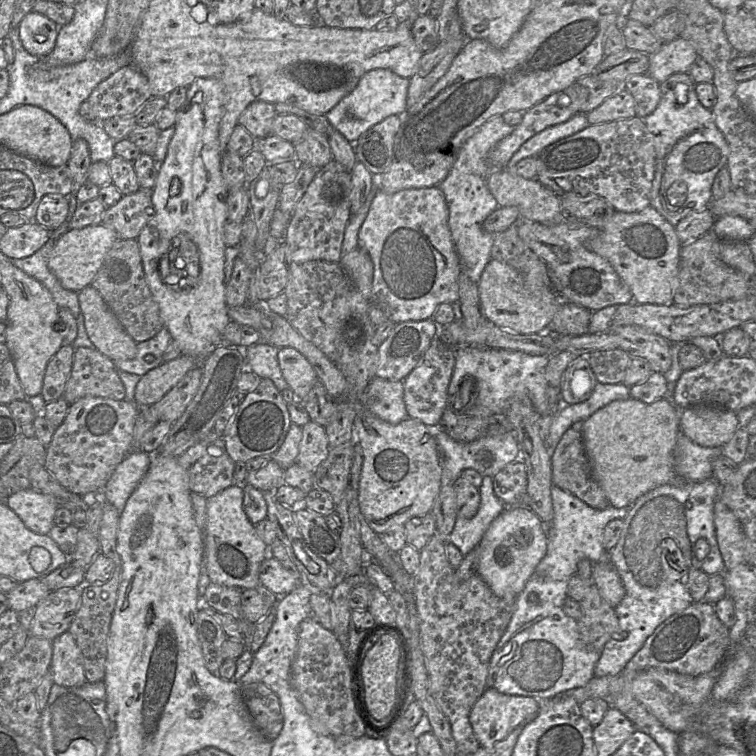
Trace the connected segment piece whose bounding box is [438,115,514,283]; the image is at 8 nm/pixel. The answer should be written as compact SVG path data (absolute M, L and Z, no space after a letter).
M500 115L487 120L463 144L449 174L438 185L449 209L448 224L455 248L461 258L463 269L475 283L478 283L486 265L491 260L491 249L497 235L483 228L485 219L499 207L487 186L488 176L493 171L487 163L487 154L513 129L514 127L506 124Z

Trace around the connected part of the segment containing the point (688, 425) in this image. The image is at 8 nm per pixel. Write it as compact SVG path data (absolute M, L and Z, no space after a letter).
M695 405L681 409L680 429L697 445L724 446L737 431L737 413L714 405Z

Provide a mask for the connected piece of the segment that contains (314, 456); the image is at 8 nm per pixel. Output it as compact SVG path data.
M310 420L302 426L302 439L296 463L315 473L330 450L325 427Z

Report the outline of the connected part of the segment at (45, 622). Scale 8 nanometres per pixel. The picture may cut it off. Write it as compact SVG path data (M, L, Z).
M63 588L51 591L34 608L29 636L43 637L53 641L65 633L80 606L81 590Z

